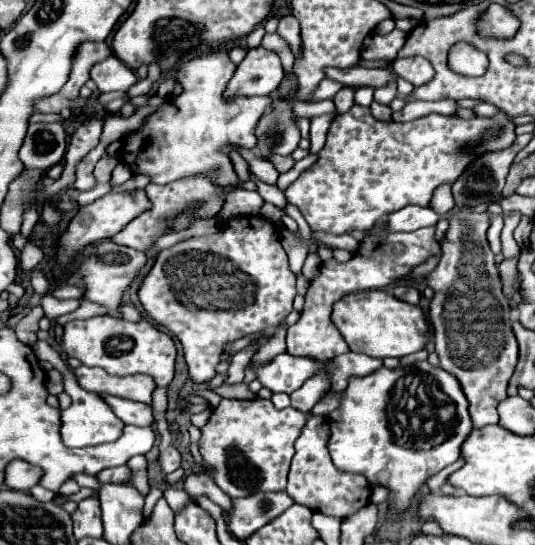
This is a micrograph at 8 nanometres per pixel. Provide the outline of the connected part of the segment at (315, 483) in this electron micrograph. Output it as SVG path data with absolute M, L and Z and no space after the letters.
M309 417L307 425L303 427L299 439L295 441L295 455L289 471L289 485L287 493L295 499L295 503L305 505L309 509L315 509L323 515L337 517L337 519L347 519L353 513L357 513L363 505L369 503L371 499L371 487L367 477L359 473L347 473L341 471L333 465L329 451L327 451L327 441L331 437L329 423L325 417Z

